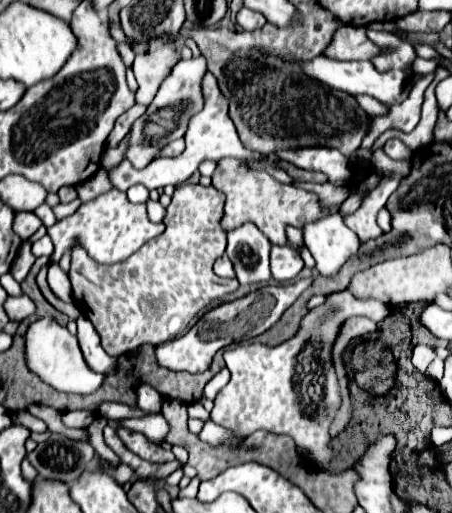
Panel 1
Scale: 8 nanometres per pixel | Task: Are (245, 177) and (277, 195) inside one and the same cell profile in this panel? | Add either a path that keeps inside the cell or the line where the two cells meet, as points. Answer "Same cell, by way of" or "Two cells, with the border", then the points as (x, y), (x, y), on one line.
Same cell, by way of (253, 194)

